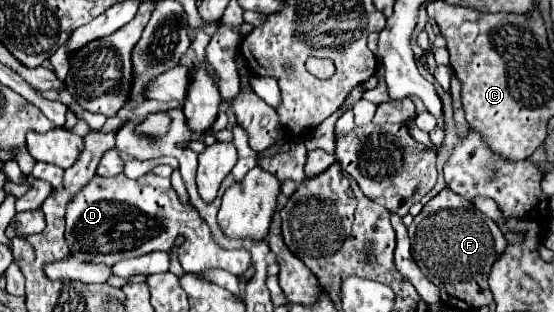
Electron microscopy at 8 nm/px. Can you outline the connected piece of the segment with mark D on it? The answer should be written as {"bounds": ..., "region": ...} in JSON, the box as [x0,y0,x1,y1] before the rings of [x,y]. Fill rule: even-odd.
{"bounds":[66,171,250,275],"region":[[[152,171],[138,179],[128,179],[124,173],[114,177],[94,175],[92,183],[78,191],[72,197],[72,203],[68,203],[66,241],[72,257],[86,263],[114,265],[122,259],[140,257],[152,251],[170,251],[178,235],[184,235],[185,239],[178,253],[185,272],[222,267],[232,275],[240,275],[250,267],[248,251],[226,251],[218,247],[198,211],[192,205],[182,205],[170,185],[170,179]]]}

